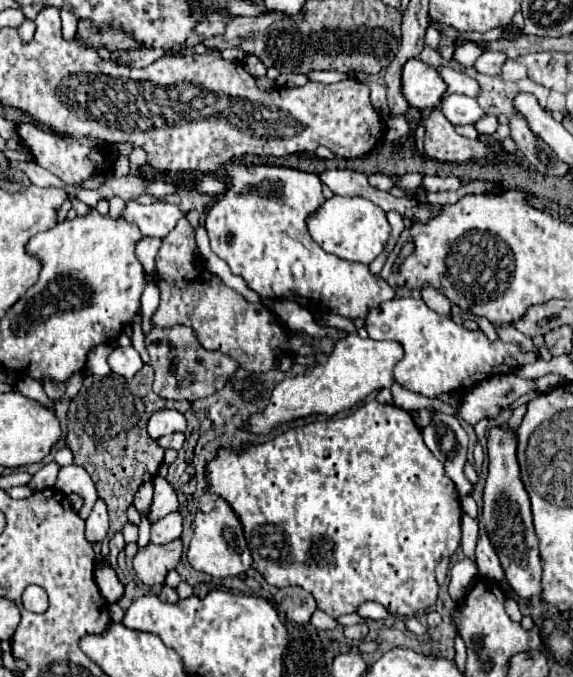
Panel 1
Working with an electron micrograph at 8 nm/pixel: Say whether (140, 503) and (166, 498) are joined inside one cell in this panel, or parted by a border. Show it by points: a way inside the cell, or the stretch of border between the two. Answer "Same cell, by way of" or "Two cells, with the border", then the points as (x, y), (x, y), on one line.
Two cells, with the border (140, 512), (144, 509), (147, 509), (148, 505), (150, 505), (150, 503), (152, 502), (154, 494), (153, 480)

